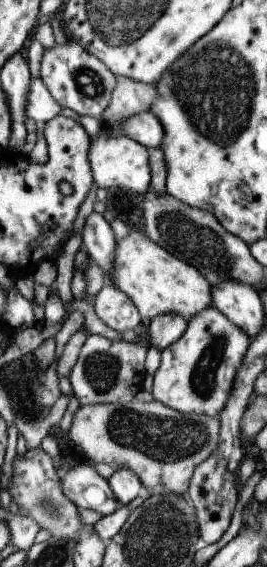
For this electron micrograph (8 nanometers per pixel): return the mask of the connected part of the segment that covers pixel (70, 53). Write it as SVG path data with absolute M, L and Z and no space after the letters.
M68 39L65 44L55 43L52 47L44 49L39 77L62 108L69 108L79 115L89 115L97 120L101 120L105 108L110 104L117 83L113 72L103 61L85 51L73 39Z

